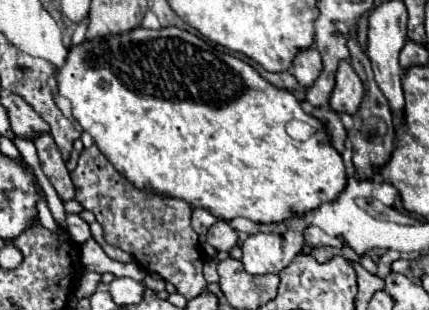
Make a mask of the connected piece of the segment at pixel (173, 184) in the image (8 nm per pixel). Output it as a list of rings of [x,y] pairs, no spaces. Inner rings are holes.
[[[136,28],[128,34],[110,36],[102,42],[84,42],[82,46],[72,46],[68,52],[66,66],[58,70],[56,80],[60,86],[58,94],[72,102],[72,114],[80,122],[82,130],[94,138],[100,152],[112,162],[112,166],[122,176],[126,176],[132,184],[136,184],[136,188],[144,188],[144,192],[148,192],[148,194],[162,194],[162,196],[186,200],[192,208],[204,208],[204,210],[212,212],[216,218],[226,220],[226,222],[242,216],[256,224],[274,224],[274,222],[290,220],[294,214],[304,216],[326,202],[334,202],[346,188],[346,166],[344,166],[340,152],[336,152],[336,148],[332,148],[332,142],[330,142],[330,136],[326,134],[324,124],[320,120],[316,120],[314,116],[308,116],[300,108],[300,102],[294,98],[294,94],[272,86],[250,64],[242,62],[236,56],[216,50],[212,44],[208,44],[206,40],[194,36],[186,30],[180,30],[180,28],[160,28],[160,30]],[[292,120],[306,122],[308,126],[314,128],[314,134],[310,138],[306,138],[304,142],[294,140],[286,132],[286,124]]]

